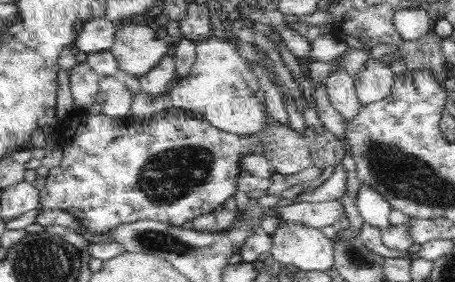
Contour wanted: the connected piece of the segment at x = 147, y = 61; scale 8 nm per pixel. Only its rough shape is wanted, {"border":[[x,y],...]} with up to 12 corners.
{"border":[[146,23],[117,28],[109,50],[141,78],[171,52]]}

